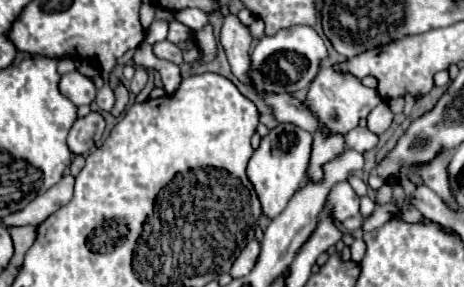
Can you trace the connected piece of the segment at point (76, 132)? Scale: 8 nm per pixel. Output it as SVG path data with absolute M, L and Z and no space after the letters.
M90 113L88 117L78 119L72 125L68 139L66 139L70 153L88 155L96 147L96 141L102 139L104 127L106 127L106 123L104 123L104 117L100 113Z

